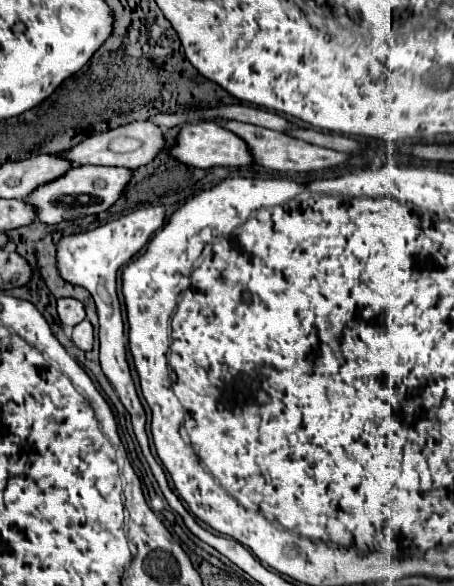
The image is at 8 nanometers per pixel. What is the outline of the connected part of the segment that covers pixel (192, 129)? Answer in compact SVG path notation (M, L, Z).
M198 122L198 124L186 124L180 128L176 136L176 144L168 150L168 154L192 168L212 168L212 166L246 166L252 164L248 146L242 138L232 134L230 130L220 128L214 122Z

